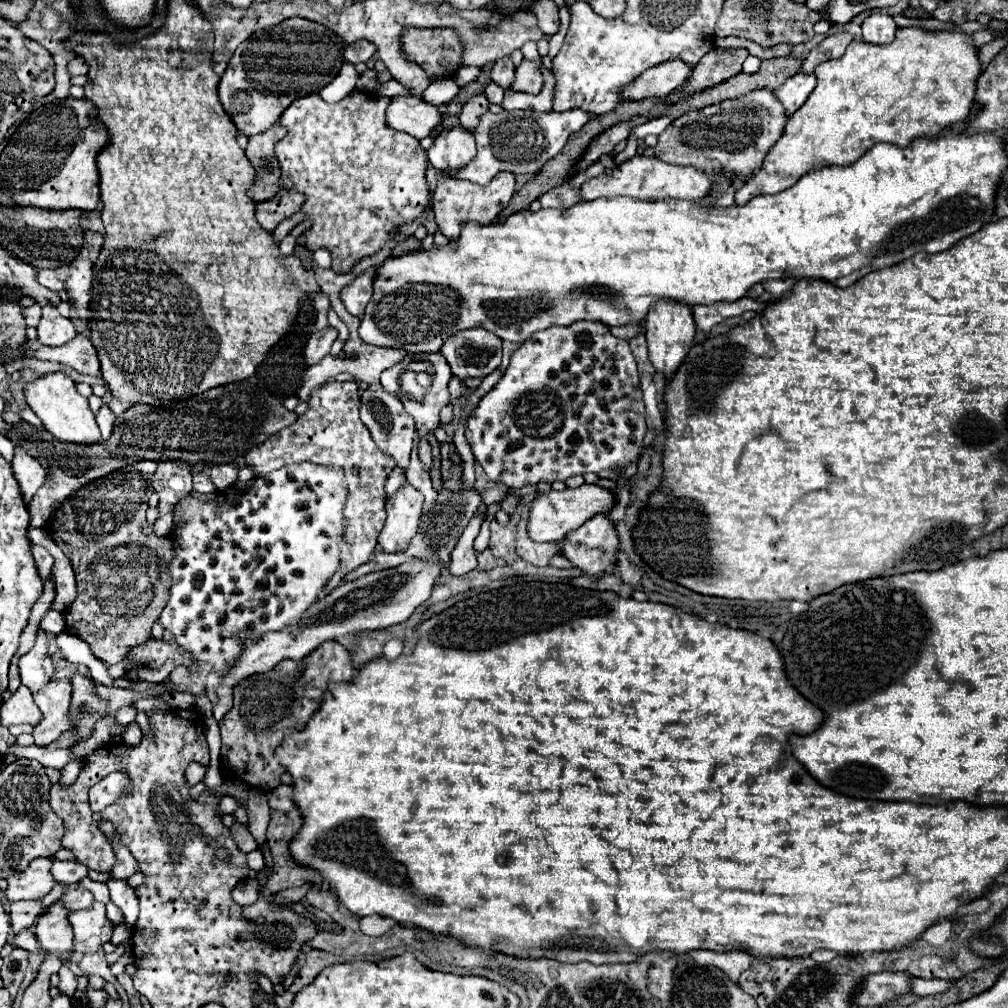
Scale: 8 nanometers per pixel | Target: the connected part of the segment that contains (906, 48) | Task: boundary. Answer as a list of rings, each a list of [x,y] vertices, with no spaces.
[[[900,27],[896,39],[888,45],[870,45],[852,41],[840,59],[826,61],[816,67],[818,79],[810,99],[788,119],[782,137],[768,151],[762,167],[748,177],[736,191],[736,203],[746,205],[760,193],[780,193],[792,187],[804,173],[828,165],[852,165],[876,143],[892,143],[910,147],[918,137],[938,137],[950,125],[964,121],[970,115],[976,95],[976,81],[982,73],[978,47],[972,37],[958,31],[928,31],[924,27]]]

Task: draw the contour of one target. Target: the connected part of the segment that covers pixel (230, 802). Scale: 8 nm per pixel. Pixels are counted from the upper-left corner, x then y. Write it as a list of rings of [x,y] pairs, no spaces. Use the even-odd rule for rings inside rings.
[[[222,797],[220,803],[218,803],[216,813],[218,813],[218,815],[232,815],[232,813],[236,811],[236,807],[238,807],[236,799],[232,799],[232,797]]]

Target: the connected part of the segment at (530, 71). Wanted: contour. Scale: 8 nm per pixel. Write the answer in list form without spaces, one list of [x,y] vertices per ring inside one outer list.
[[[522,59],[522,63],[516,69],[516,81],[510,89],[524,91],[524,93],[538,93],[544,85],[544,77],[540,71],[540,65],[528,59]]]

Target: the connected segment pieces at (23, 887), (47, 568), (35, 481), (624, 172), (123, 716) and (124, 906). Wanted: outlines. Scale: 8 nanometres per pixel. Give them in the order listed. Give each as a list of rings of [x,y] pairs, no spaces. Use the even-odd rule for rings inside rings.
[[[40,857],[34,859],[24,871],[8,877],[6,899],[10,903],[26,901],[26,899],[42,899],[56,885],[50,867],[52,867],[52,859]]]
[[[32,545],[32,555],[34,555],[34,561],[36,561],[36,567],[38,567],[38,573],[40,573],[40,579],[46,583],[50,577],[52,577],[52,555],[40,547],[40,545]]]
[[[17,447],[12,459],[12,473],[20,485],[24,503],[30,503],[30,499],[46,481],[46,469],[36,459],[26,455],[22,447]]]
[[[636,155],[620,165],[616,165],[610,171],[604,171],[604,175],[598,175],[590,181],[586,181],[580,189],[584,201],[592,201],[598,197],[636,197],[636,199],[690,199],[698,201],[704,195],[708,195],[712,187],[712,179],[704,175],[704,171],[696,171],[696,167],[684,167],[684,165],[672,165],[656,157]]]
[[[128,705],[128,707],[122,707],[122,709],[118,709],[116,713],[112,713],[112,717],[114,717],[116,725],[128,725],[128,723],[134,721],[134,717],[136,717],[136,709]]]
[[[108,881],[108,889],[110,889],[112,901],[122,909],[124,925],[132,929],[138,919],[138,899],[136,899],[134,889],[128,887],[126,881]]]

